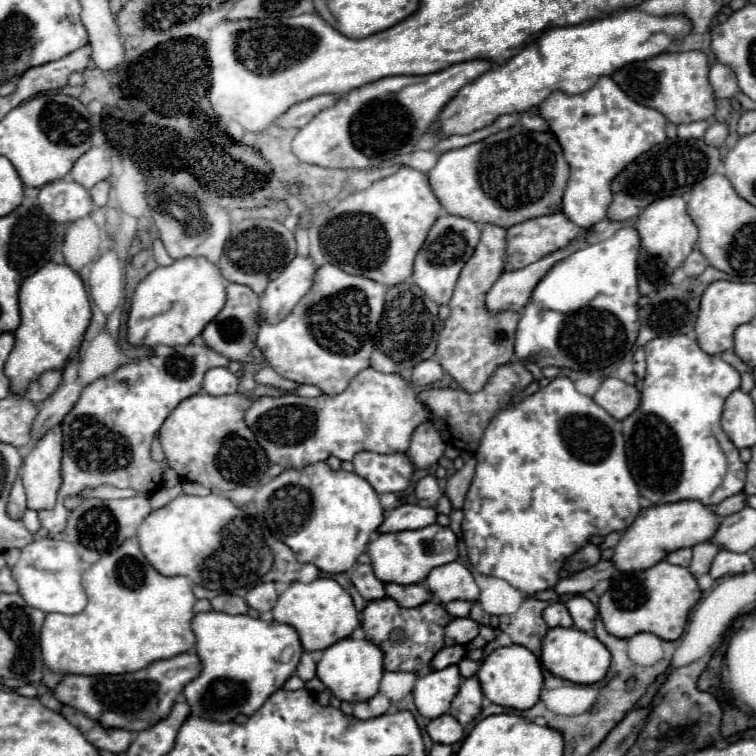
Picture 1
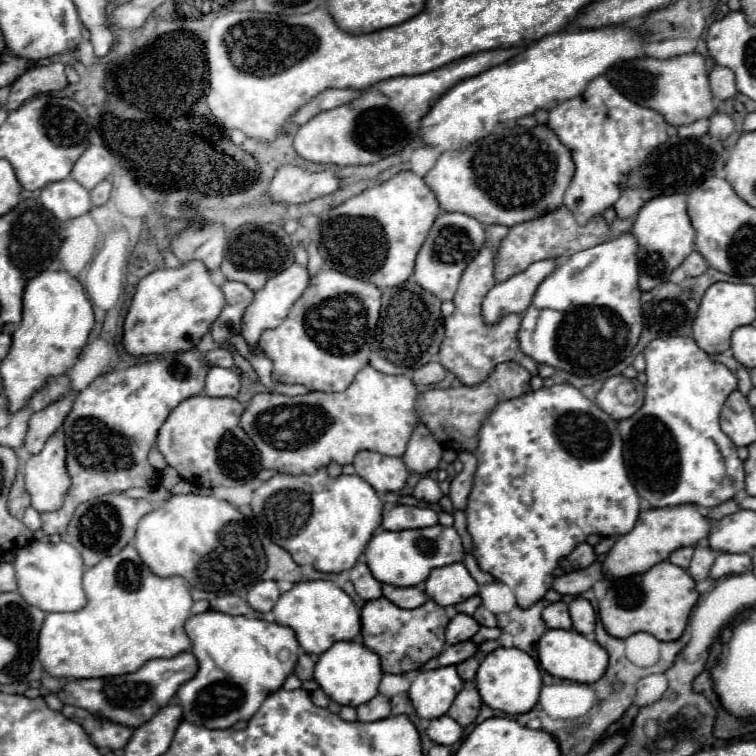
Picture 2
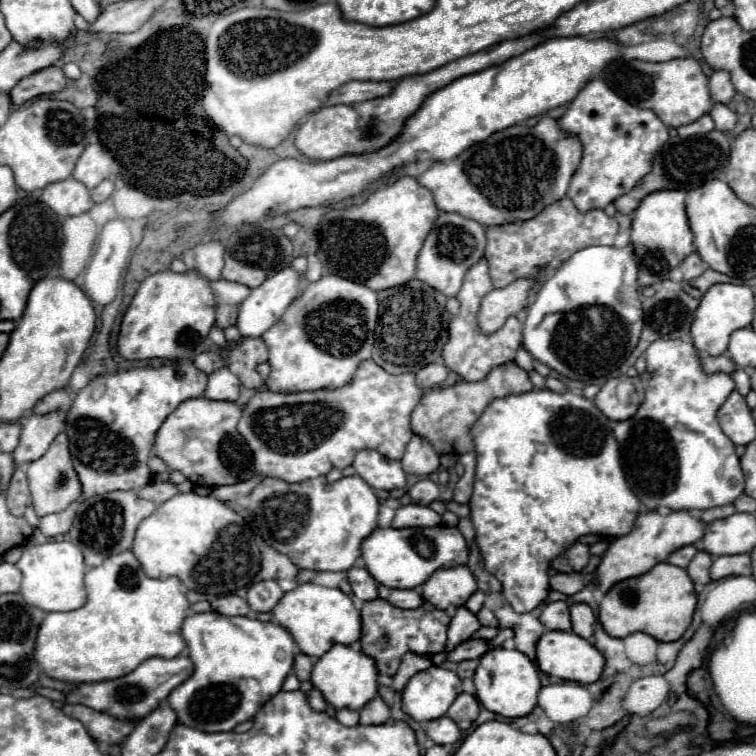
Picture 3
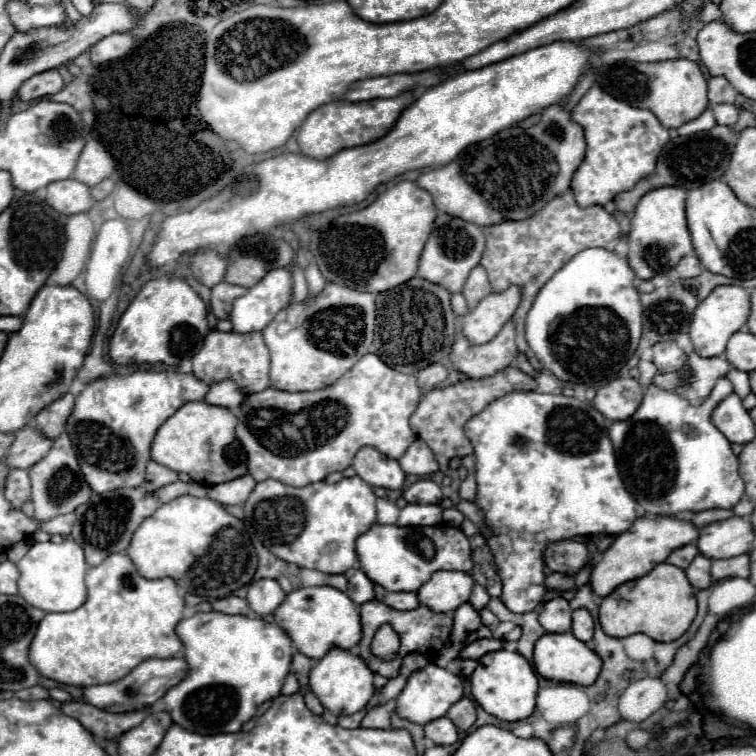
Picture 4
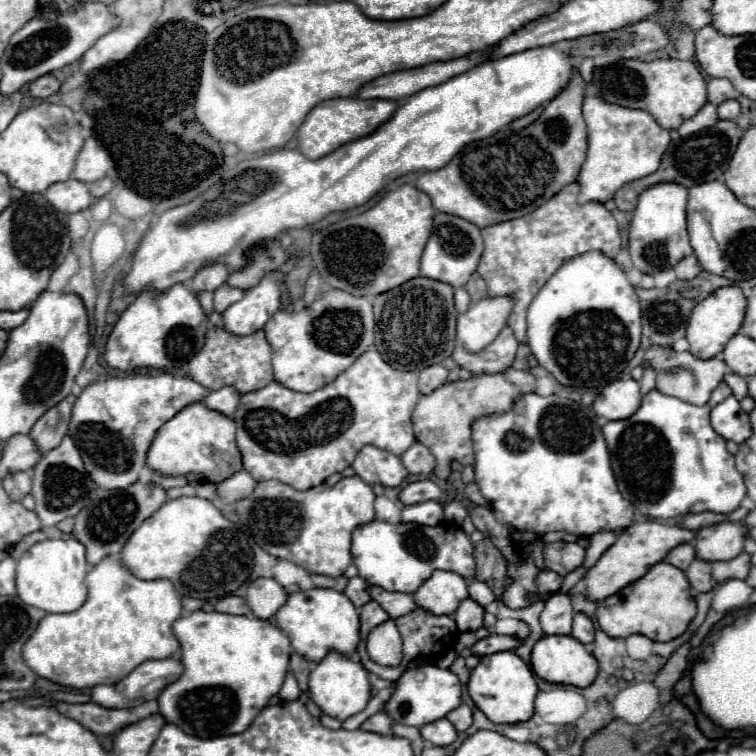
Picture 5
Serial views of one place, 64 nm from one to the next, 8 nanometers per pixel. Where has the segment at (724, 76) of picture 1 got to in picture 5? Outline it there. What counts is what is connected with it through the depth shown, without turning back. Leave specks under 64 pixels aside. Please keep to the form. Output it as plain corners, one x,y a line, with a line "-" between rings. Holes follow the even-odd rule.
712,78
708,82
708,102
718,106
718,104
722,104
726,100
732,100
732,98
738,98
738,92
730,84
730,80
726,80
726,78

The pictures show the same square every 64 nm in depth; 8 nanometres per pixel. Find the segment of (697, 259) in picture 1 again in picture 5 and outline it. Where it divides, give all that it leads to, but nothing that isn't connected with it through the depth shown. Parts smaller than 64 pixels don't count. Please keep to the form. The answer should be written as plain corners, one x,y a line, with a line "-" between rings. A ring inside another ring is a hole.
686,256
686,258
682,258
682,260
674,266
674,270
676,270
676,276
678,276
680,280
692,280
694,276
698,276
698,274
702,272
696,256

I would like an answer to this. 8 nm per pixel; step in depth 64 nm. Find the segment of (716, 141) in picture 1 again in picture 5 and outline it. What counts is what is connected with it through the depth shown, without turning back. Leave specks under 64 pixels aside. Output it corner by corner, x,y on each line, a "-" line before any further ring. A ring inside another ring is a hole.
726,100
718,106
718,118
720,120
736,120
740,114
740,104
736,100

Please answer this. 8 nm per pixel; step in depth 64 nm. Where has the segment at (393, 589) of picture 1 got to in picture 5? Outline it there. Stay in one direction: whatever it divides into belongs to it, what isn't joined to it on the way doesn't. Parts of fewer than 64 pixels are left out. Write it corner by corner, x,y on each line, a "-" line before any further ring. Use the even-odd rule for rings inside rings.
372,586
370,594
372,594
372,600
378,600
378,604
382,604
386,612
390,612
390,616
404,616
406,612
412,612
414,608
418,608
412,594
388,592
380,586

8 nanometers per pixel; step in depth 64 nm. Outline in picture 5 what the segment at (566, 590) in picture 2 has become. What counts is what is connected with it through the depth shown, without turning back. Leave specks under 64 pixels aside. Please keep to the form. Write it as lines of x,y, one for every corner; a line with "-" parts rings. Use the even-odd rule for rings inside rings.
546,570
546,572
540,572
540,576
538,576
536,582
538,582
538,592
540,592
540,594
556,592
556,590
562,586
562,576
556,574
556,572

